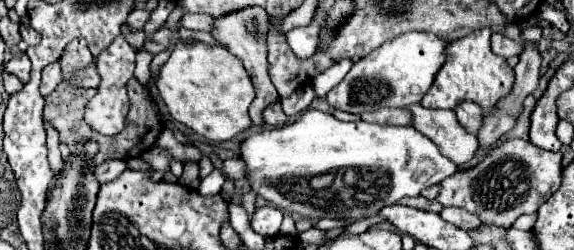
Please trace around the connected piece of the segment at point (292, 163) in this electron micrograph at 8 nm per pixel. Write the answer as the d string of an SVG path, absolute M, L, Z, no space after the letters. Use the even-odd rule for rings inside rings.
M304 110L294 122L264 128L240 144L250 188L280 210L310 220L370 218L382 206L442 182L458 166L442 156L440 148L414 126L380 126L370 122L340 122L320 110ZM326 176L328 184L314 180ZM328 186L328 196L318 196Z

